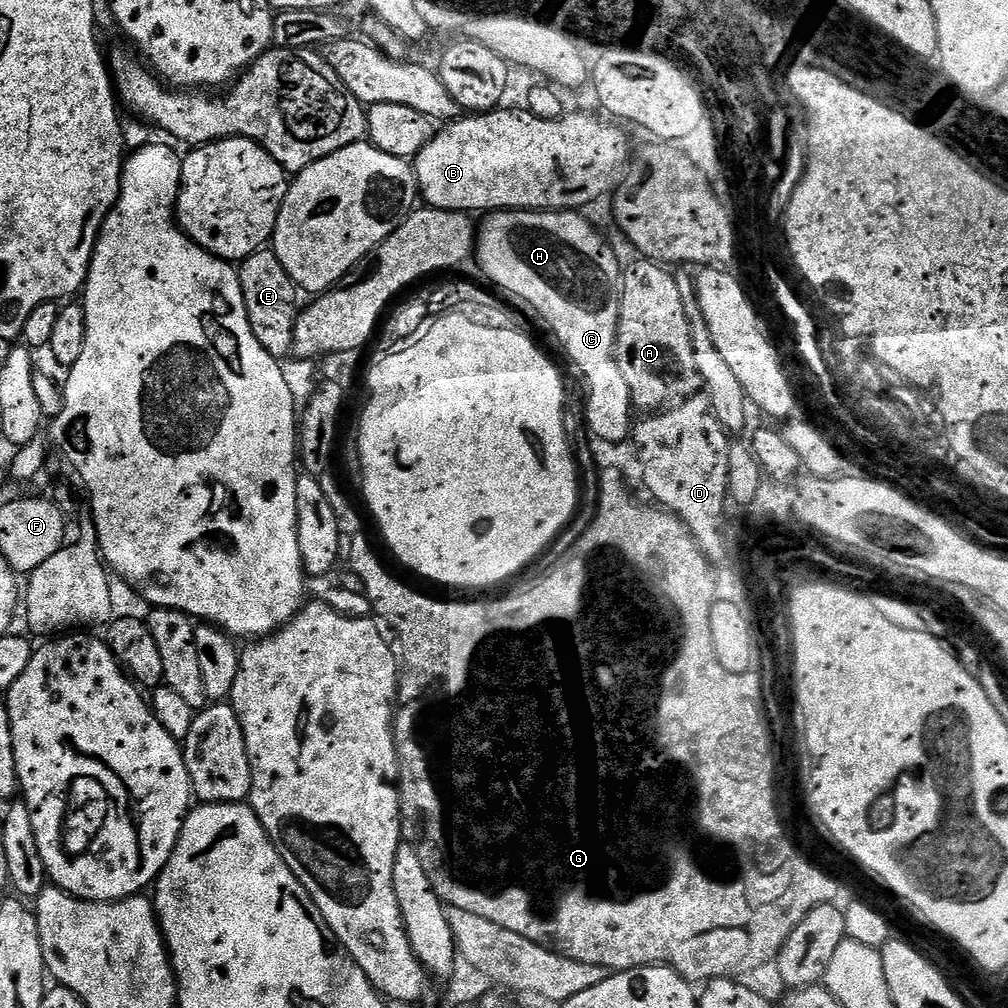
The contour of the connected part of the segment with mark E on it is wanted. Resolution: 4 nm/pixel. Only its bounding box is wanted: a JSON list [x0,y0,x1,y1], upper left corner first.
[238,250,298,358]

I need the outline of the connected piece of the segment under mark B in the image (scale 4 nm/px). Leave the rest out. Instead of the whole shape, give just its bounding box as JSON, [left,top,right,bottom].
[414,106,628,214]

